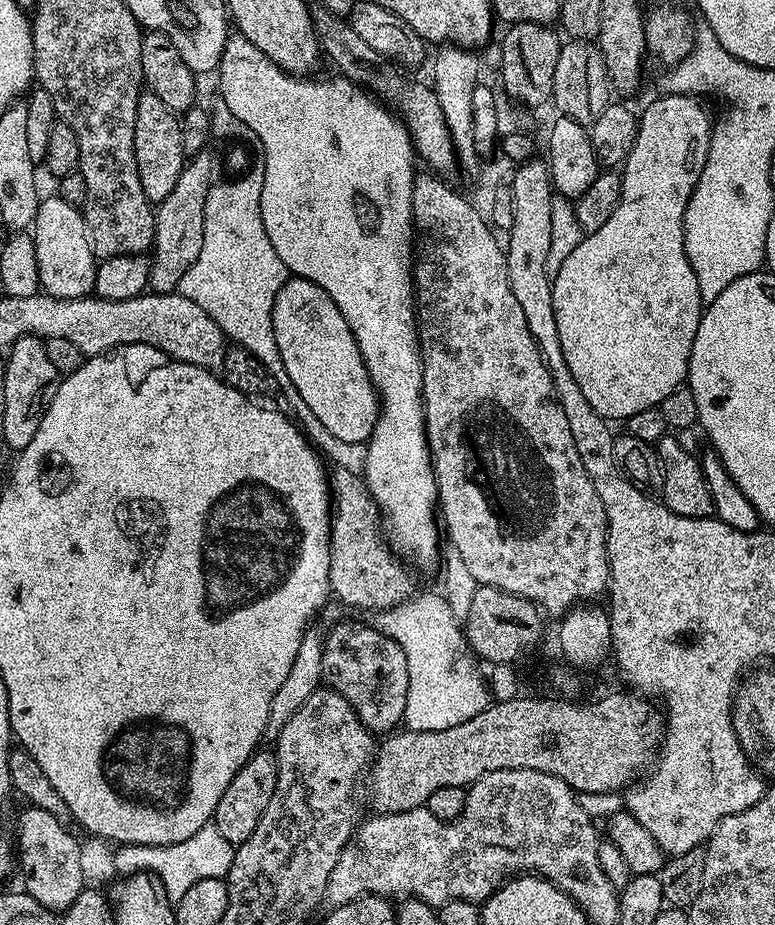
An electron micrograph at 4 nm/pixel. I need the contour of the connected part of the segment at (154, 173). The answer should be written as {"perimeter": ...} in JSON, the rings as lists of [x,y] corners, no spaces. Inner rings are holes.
{"perimeter":[[[144,90],[138,98],[138,114],[134,118],[134,158],[138,162],[138,179],[142,181],[142,194],[153,202],[159,202],[174,190],[178,174],[182,174],[186,153],[182,146],[180,116],[158,98],[158,94]]]}

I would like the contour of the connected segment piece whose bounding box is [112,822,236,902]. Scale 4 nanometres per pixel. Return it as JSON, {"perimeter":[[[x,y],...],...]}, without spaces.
{"perimeter":[[[209,822],[202,830],[198,830],[198,834],[186,838],[186,842],[174,842],[166,846],[125,844],[115,850],[117,851],[116,857],[113,858],[112,864],[120,871],[120,874],[149,874],[148,872],[153,872],[160,879],[161,886],[159,885],[159,887],[162,889],[163,895],[167,896],[169,901],[172,902],[180,900],[182,894],[186,894],[186,890],[190,890],[190,886],[194,886],[194,882],[202,882],[202,878],[227,877],[236,853],[233,844],[226,842],[226,838],[222,838],[222,834],[218,834],[215,823],[212,822]]]}

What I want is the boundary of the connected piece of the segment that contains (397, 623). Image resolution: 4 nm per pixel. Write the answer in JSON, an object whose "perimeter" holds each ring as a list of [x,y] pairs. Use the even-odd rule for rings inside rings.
{"perimeter":[[[442,594],[436,596],[413,595],[403,604],[393,608],[385,608],[375,613],[374,626],[394,642],[402,646],[406,654],[406,666],[408,667],[408,693],[406,694],[406,710],[403,723],[413,732],[422,730],[442,730],[450,726],[458,726],[458,722],[466,722],[474,718],[487,708],[490,703],[490,689],[485,673],[480,673],[481,665],[474,655],[467,637],[464,636],[462,622],[446,602]]]}

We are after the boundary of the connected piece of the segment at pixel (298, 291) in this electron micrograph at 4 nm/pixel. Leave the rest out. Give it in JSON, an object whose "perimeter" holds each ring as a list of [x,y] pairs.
{"perimeter":[[[303,278],[285,280],[282,290],[274,298],[272,311],[274,338],[278,342],[278,354],[282,358],[284,375],[287,383],[292,383],[295,395],[314,413],[314,418],[326,426],[330,434],[342,438],[342,442],[364,444],[370,437],[380,417],[380,398],[376,395],[376,387],[372,384],[370,374],[364,365],[362,354],[358,350],[358,342],[346,322],[342,318],[342,310],[314,282]]]}

